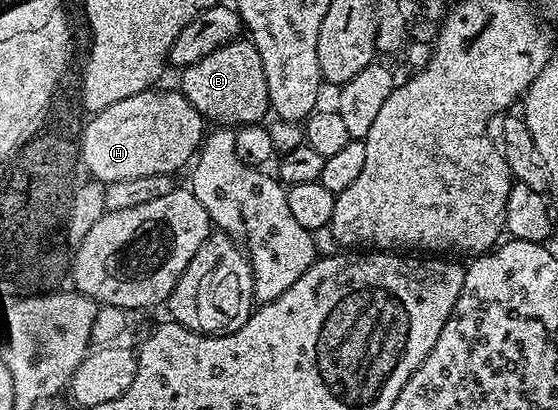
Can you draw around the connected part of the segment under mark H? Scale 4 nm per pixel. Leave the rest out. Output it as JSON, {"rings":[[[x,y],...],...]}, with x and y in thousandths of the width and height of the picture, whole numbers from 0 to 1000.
{"rings":[[[267,217],[247,224],[244,234],[228,237],[186,266],[176,285],[156,293],[158,312],[147,320],[143,376],[147,398],[158,405],[158,417],[167,439],[181,449],[217,446],[240,432],[263,427],[308,427],[321,407],[335,410],[341,390],[353,376],[362,341],[367,337],[369,293],[364,280],[341,256],[341,246],[321,220],[283,222]]]}

